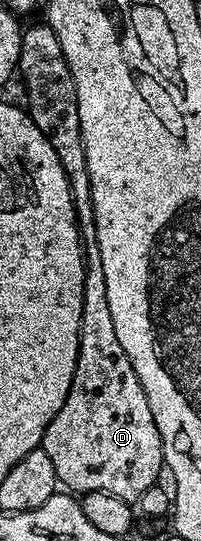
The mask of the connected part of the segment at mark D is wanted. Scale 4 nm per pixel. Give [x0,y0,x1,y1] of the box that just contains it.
[16,23,166,503]

